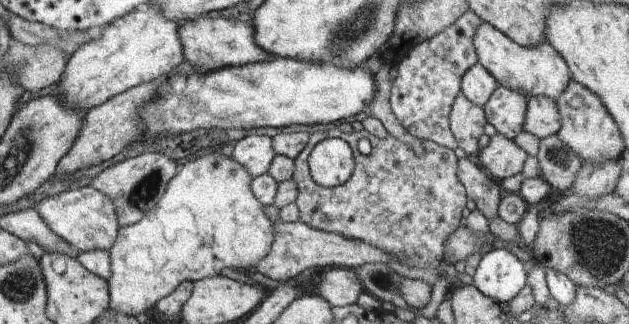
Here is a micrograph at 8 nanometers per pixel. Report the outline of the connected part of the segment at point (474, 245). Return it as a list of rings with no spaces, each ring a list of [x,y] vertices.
[[[459,226],[445,242],[443,261],[451,265],[465,261],[473,253],[481,256],[491,252],[497,236],[487,232],[487,236],[477,236],[469,226]]]

